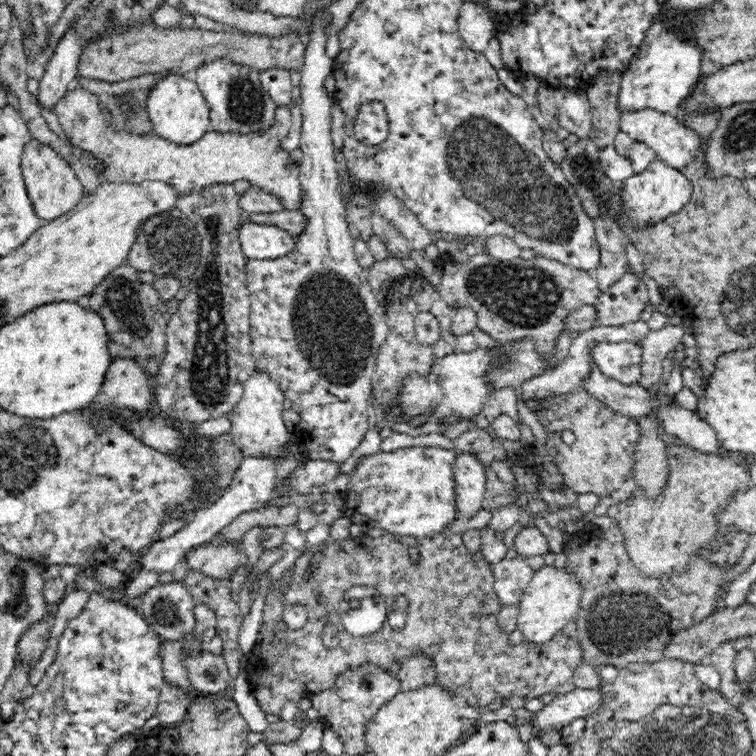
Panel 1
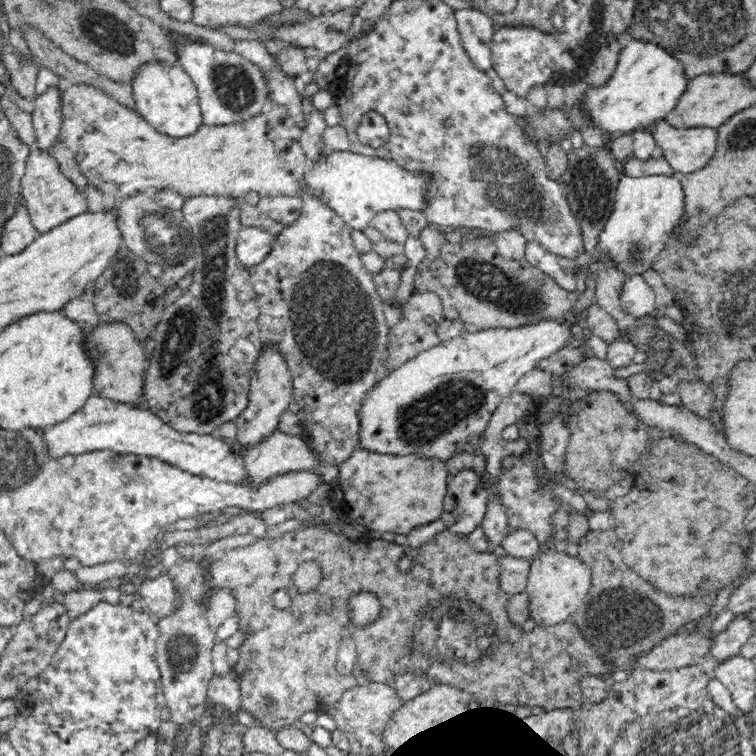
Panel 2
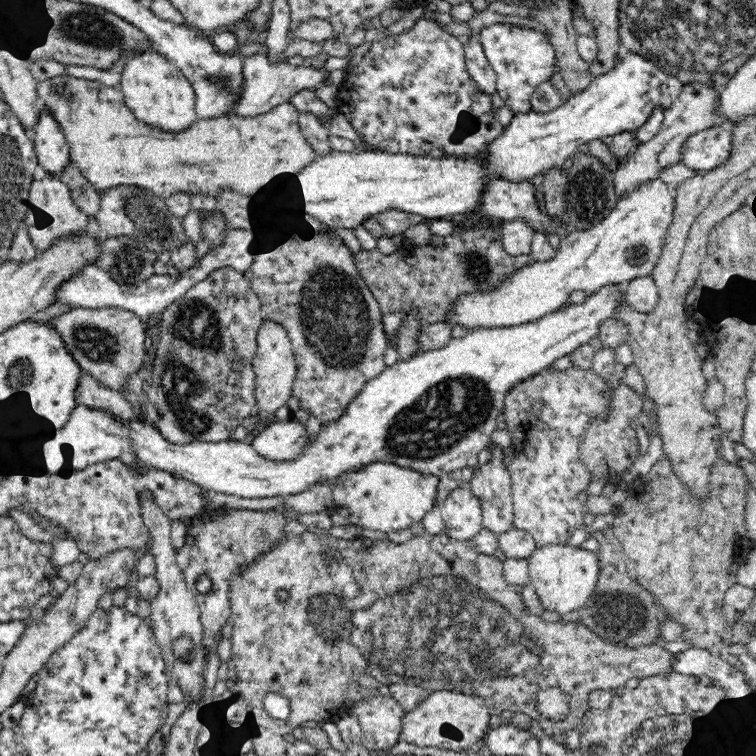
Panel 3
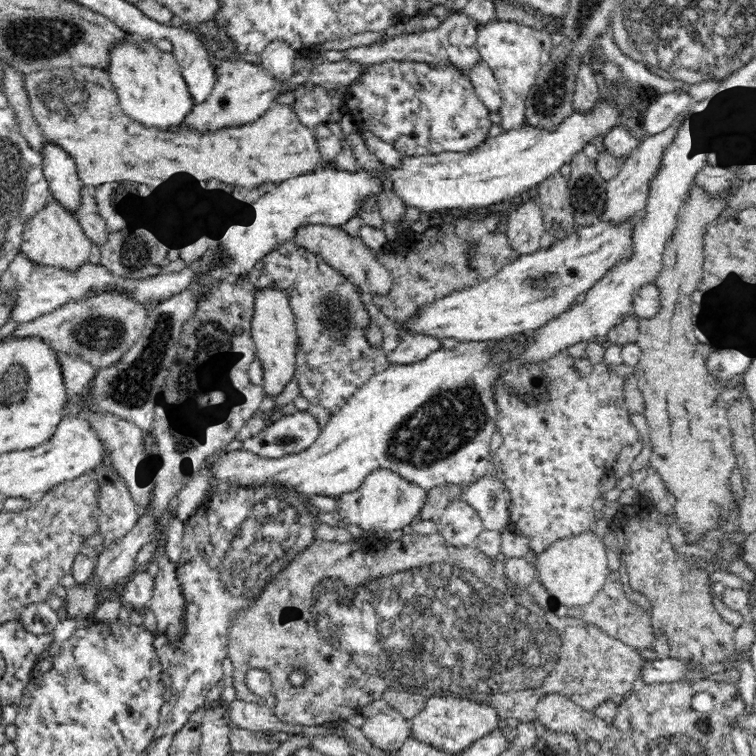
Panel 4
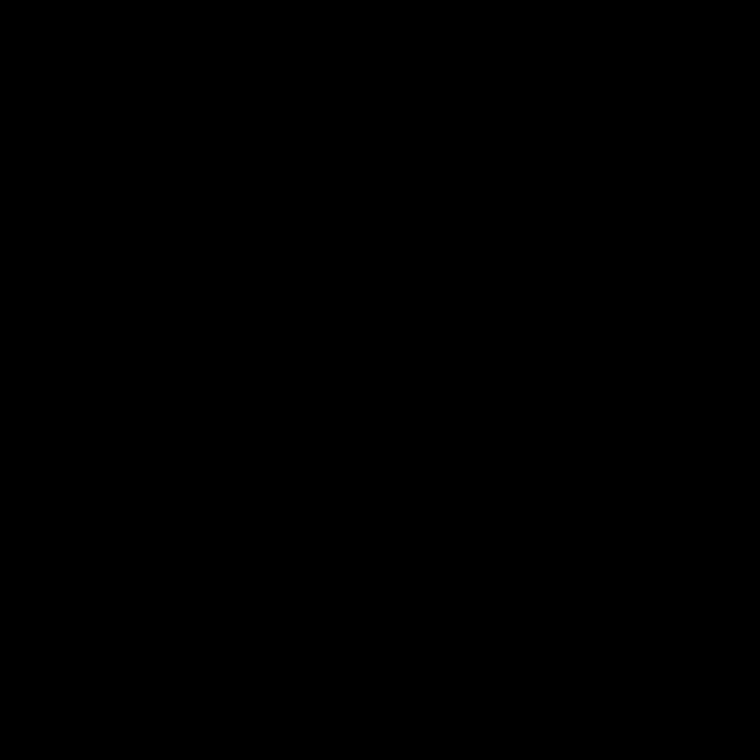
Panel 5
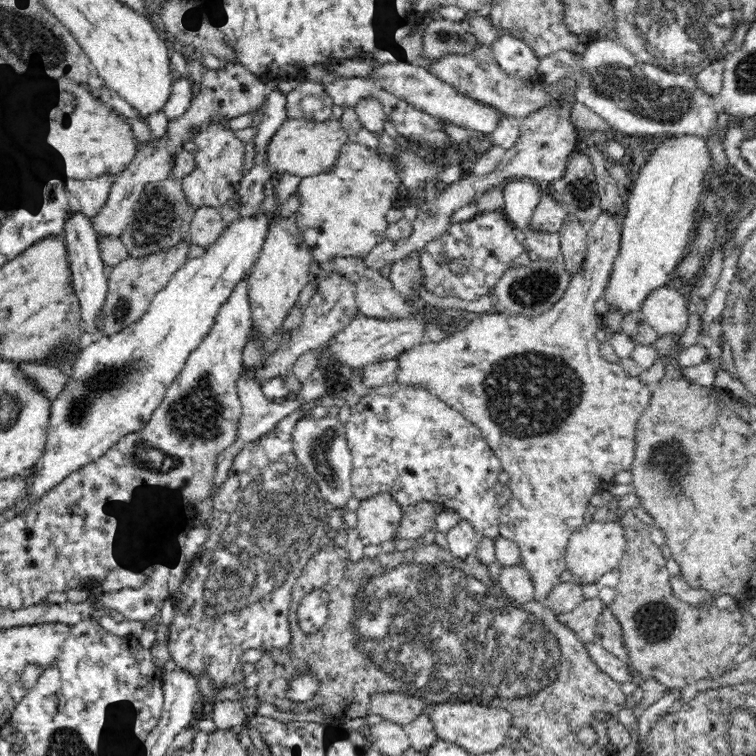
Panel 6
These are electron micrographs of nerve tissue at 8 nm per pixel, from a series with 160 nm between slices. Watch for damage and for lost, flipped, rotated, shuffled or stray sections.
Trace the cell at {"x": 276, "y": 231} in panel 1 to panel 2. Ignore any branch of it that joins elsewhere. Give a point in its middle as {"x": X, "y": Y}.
{"x": 253, "y": 245}

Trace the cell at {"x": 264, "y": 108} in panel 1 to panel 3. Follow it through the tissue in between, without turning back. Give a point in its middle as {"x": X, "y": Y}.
{"x": 217, "y": 78}

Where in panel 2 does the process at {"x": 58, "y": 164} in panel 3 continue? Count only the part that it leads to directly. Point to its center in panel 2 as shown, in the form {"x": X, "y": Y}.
{"x": 47, "y": 110}

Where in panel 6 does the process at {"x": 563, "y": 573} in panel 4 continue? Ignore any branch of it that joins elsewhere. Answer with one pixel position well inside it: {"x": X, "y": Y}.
{"x": 598, "y": 547}

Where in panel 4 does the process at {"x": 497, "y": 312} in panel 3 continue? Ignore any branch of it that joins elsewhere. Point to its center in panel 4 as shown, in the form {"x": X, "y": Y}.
{"x": 536, "y": 289}

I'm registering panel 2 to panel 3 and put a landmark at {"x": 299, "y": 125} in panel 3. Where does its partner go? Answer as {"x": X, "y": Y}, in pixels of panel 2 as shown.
{"x": 299, "y": 125}

